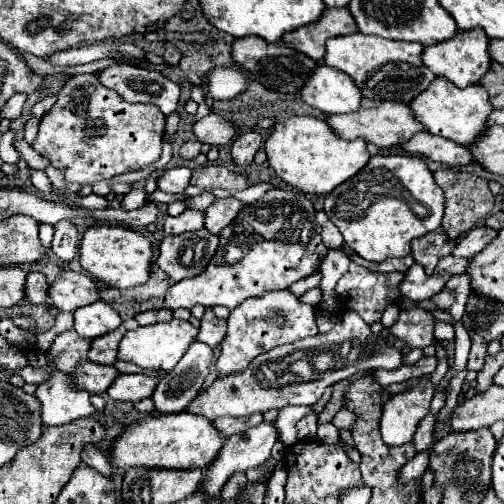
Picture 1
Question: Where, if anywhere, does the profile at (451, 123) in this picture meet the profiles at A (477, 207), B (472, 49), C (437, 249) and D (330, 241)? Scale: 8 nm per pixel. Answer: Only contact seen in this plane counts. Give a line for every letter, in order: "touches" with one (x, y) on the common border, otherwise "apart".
A: apart
B: touches (456, 84)
C: apart
D: apart

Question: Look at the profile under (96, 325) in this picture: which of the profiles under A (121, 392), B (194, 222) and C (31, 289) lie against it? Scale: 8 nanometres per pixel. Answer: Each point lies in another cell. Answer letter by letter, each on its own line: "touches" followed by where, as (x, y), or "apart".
A: apart
B: apart
C: apart

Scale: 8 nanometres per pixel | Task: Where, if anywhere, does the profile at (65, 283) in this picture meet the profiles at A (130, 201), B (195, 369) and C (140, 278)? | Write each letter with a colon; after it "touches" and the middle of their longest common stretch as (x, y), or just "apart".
A: apart
B: apart
C: touches (90, 276)

